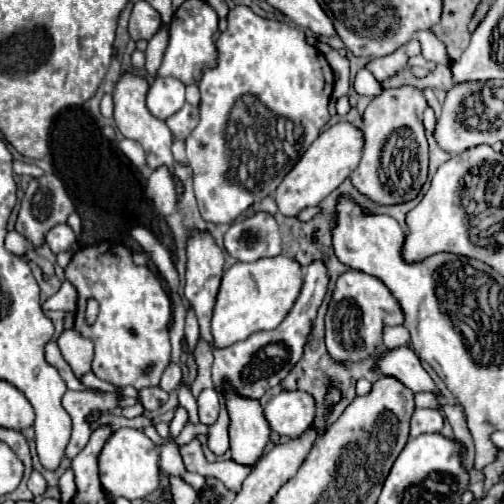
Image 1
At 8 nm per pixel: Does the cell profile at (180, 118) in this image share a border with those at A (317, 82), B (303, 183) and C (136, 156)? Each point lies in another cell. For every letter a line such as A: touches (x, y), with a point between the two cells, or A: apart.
A: touches (196, 124)
B: apart
C: apart

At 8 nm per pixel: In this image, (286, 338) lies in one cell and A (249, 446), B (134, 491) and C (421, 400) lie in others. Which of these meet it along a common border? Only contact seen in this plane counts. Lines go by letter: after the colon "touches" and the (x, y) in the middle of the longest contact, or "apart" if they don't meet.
A: touches (228, 412)
B: apart
C: apart

